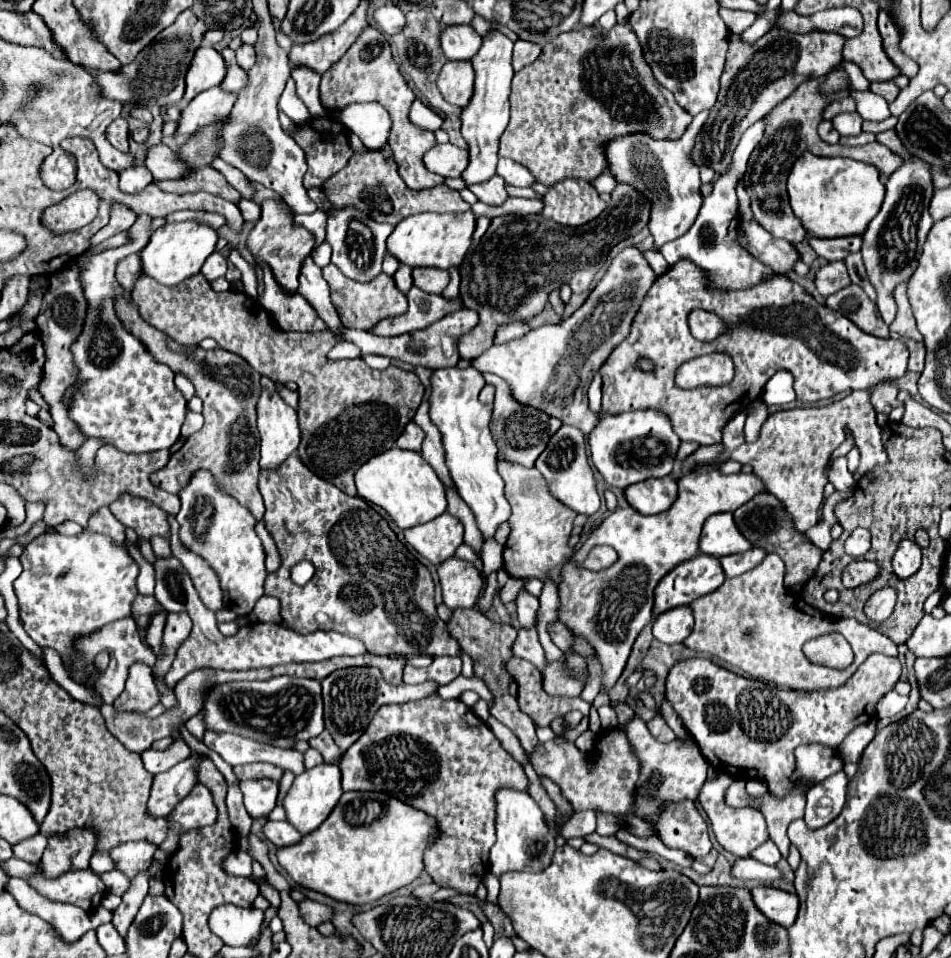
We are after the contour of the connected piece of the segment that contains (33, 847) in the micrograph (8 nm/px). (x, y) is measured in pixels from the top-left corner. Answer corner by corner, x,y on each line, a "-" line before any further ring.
38,833
26,841
20,841
14,845
14,857
18,859
24,859
28,863
40,863
42,859
42,853
44,853
44,847
48,845
48,839

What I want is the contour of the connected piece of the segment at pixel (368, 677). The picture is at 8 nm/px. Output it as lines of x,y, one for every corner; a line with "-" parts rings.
348,667
338,669
330,673
326,679
322,679
322,697
324,697
324,723
326,729
332,733
336,745
340,745
342,751
346,751
352,743
360,739
360,735
366,731
372,715
388,703
408,703
416,699
424,699
424,695
432,695
432,691
438,691
438,681
426,681
420,685
390,685
382,679
382,673
376,667

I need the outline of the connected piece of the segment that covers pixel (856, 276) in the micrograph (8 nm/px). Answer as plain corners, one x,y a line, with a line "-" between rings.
860,253
848,255
846,265
848,265
850,281
856,283
856,285
860,285
860,287
866,291
866,295
868,295
872,301
876,301
876,289
872,289
872,283
870,283
870,279
868,279
868,275
866,275
866,269
864,269
864,263
862,263
862,255
860,255

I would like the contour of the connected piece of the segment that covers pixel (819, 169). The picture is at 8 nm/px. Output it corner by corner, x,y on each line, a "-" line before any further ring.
804,153
796,159
788,175
790,207
802,221
802,227
816,237
860,235
874,219
884,201
884,185
878,171
862,161
844,157
816,157

